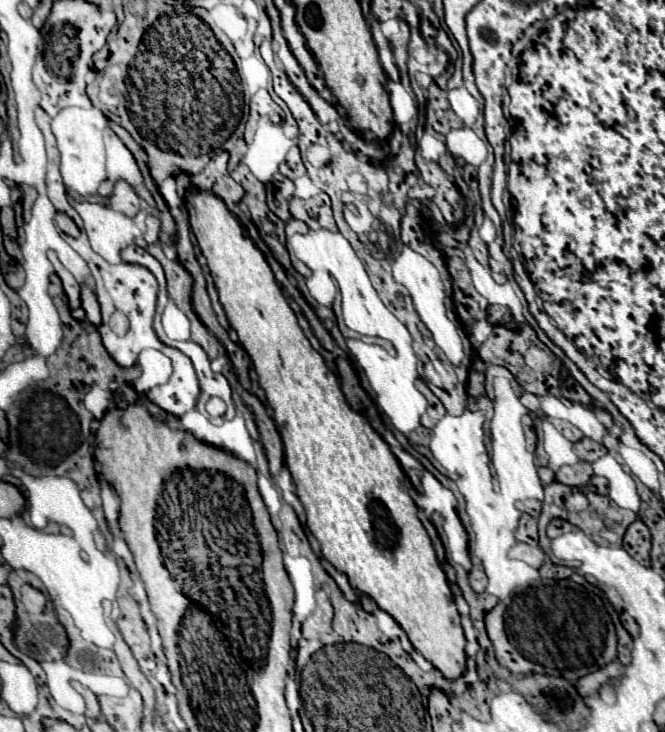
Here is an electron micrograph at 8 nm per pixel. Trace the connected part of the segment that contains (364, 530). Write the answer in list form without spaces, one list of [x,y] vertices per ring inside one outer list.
[[[188,189],[184,199],[190,215],[190,227],[208,261],[220,303],[232,329],[238,333],[242,347],[250,355],[258,373],[258,383],[266,391],[268,405],[274,411],[274,419],[284,443],[284,461],[292,473],[296,493],[304,505],[306,525],[320,541],[324,559],[348,575],[354,589],[370,595],[380,609],[390,613],[406,631],[414,649],[434,663],[444,673],[444,677],[458,679],[466,667],[466,639],[460,625],[460,613],[448,587],[448,579],[438,565],[432,541],[418,519],[418,507],[408,495],[408,481],[398,459],[390,451],[388,443],[370,425],[366,415],[354,411],[346,403],[338,377],[306,339],[294,311],[290,309],[280,285],[274,279],[264,253],[248,237],[238,217],[232,215],[224,201],[214,193]]]

